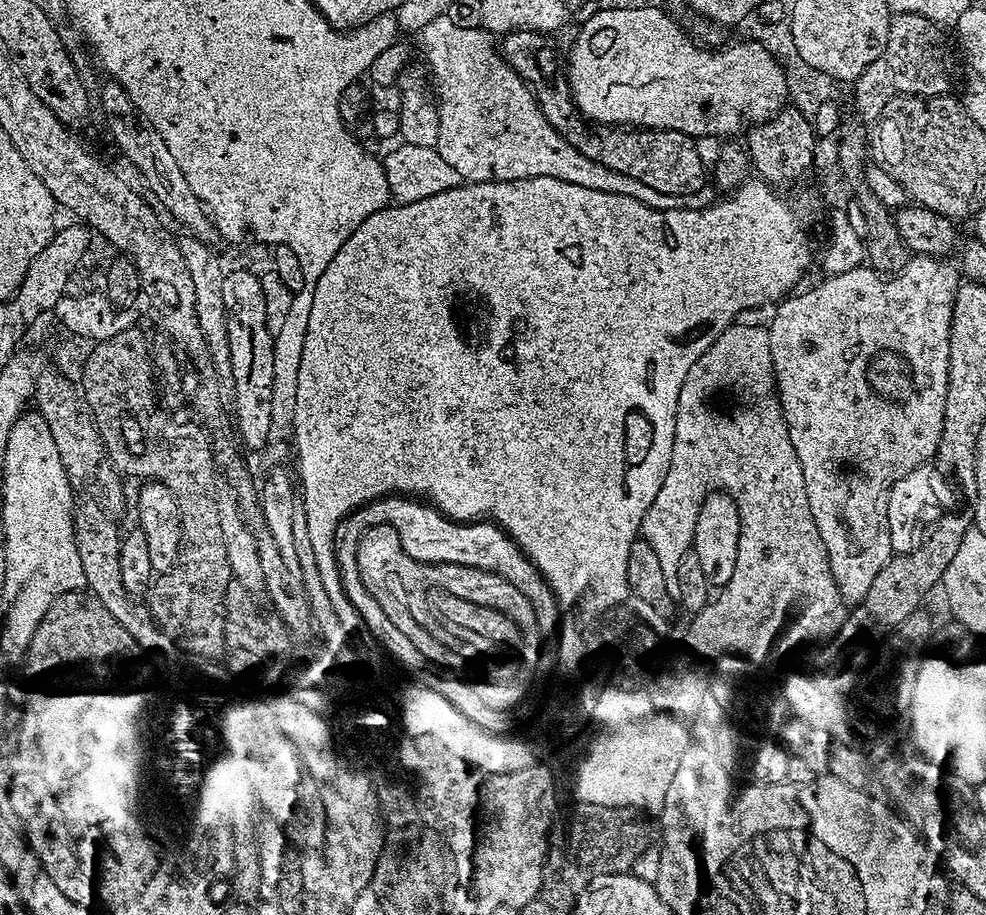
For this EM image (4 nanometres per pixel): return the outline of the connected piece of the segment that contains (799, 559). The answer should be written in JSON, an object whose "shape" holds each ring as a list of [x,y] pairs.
{"shape":[[[737,322],[731,324],[720,337],[715,340],[710,346],[710,350],[706,350],[706,354],[702,354],[702,358],[698,358],[696,365],[690,370],[690,374],[686,374],[686,382],[682,382],[682,394],[678,398],[678,414],[676,415],[676,429],[674,430],[674,454],[670,454],[670,470],[666,470],[666,482],[662,482],[662,490],[658,490],[658,498],[654,498],[654,502],[650,506],[650,510],[646,510],[646,518],[642,522],[640,531],[642,538],[646,542],[650,542],[650,546],[654,546],[654,554],[658,554],[658,563],[662,566],[662,574],[666,574],[670,578],[675,577],[676,567],[678,562],[690,551],[692,546],[692,539],[694,538],[694,522],[698,522],[698,510],[702,506],[702,502],[707,498],[710,491],[710,486],[719,486],[723,491],[728,493],[730,498],[734,498],[734,502],[738,506],[738,514],[740,515],[740,541],[738,542],[738,562],[734,565],[734,574],[730,577],[728,587],[717,591],[714,599],[709,603],[708,607],[702,609],[701,612],[695,613],[691,617],[692,620],[688,624],[688,648],[692,652],[697,652],[700,656],[712,656],[711,658],[719,658],[725,654],[731,654],[734,656],[743,656],[745,660],[751,662],[753,665],[764,664],[767,660],[780,660],[783,656],[791,654],[795,648],[804,648],[807,644],[812,644],[815,640],[819,642],[827,641],[836,631],[842,626],[844,617],[846,615],[846,605],[840,596],[838,586],[834,582],[834,574],[830,570],[830,562],[828,561],[828,555],[826,554],[826,546],[822,542],[822,534],[818,534],[818,526],[814,526],[814,514],[810,514],[810,498],[806,498],[806,478],[802,478],[802,462],[798,462],[798,454],[794,450],[794,446],[790,442],[790,434],[786,430],[786,422],[784,421],[784,415],[780,409],[780,399],[776,397],[776,380],[772,376],[772,359],[770,358],[770,342],[768,341],[768,329],[767,327],[761,326],[761,328],[755,328],[752,324],[743,324],[743,322]]]}

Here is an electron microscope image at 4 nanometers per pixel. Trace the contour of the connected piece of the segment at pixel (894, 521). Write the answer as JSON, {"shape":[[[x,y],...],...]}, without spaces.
{"shape":[[[926,463],[900,478],[888,492],[887,525],[890,526],[891,548],[895,555],[916,550],[933,521],[957,505],[957,489],[947,483],[947,475],[941,473],[937,465]]]}

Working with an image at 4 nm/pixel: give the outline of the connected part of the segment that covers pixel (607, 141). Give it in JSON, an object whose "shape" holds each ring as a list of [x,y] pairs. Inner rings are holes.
{"shape":[[[510,32],[503,40],[504,60],[536,97],[546,122],[574,149],[610,170],[638,179],[662,194],[691,198],[703,186],[704,160],[696,149],[697,141],[693,137],[665,128],[629,130],[624,126],[589,122],[577,110],[565,69],[556,65],[556,52],[544,41],[547,39],[541,33]]]}

